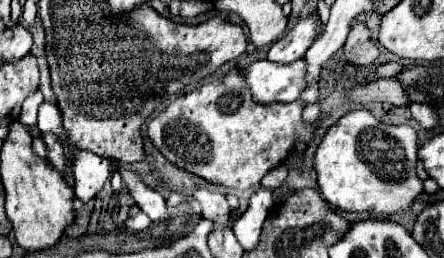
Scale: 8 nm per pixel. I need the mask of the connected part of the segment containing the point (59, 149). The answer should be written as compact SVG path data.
M42 134L46 146L48 146L47 160L62 173L65 182L74 189L74 179L65 160L63 147L52 134Z

